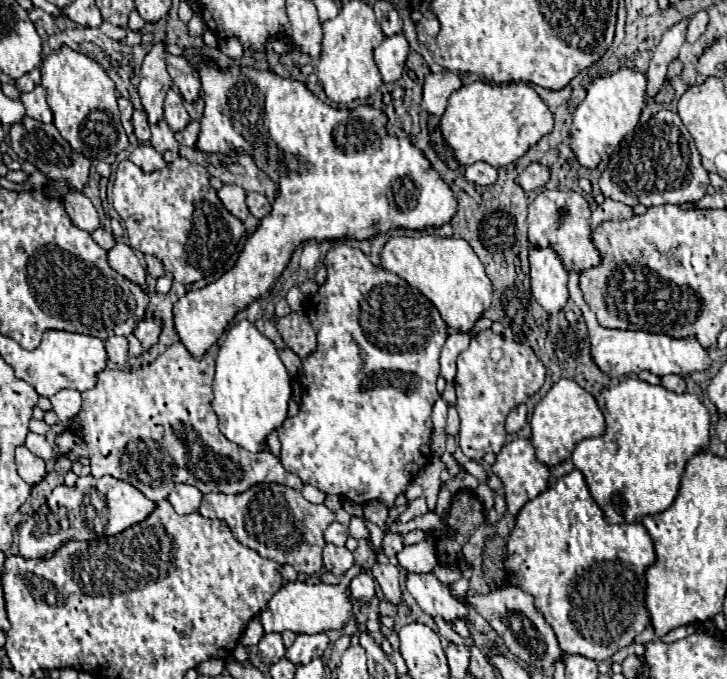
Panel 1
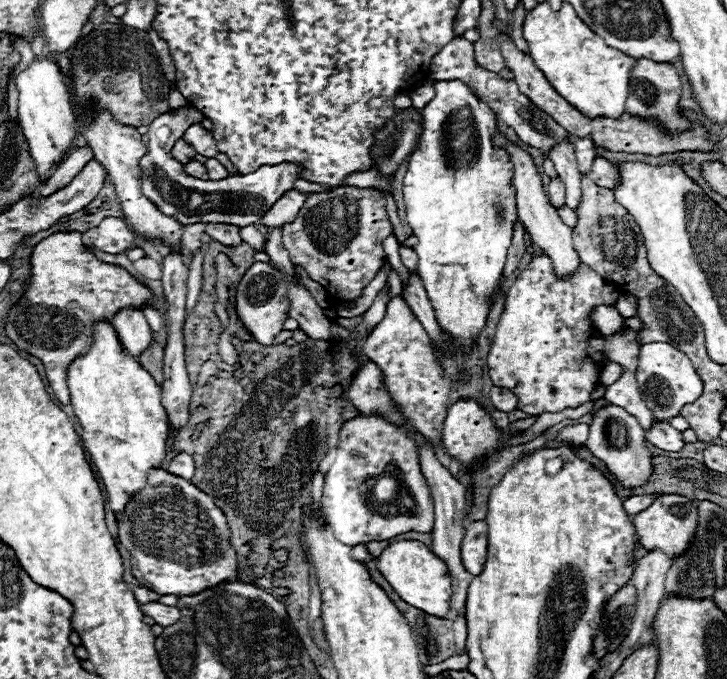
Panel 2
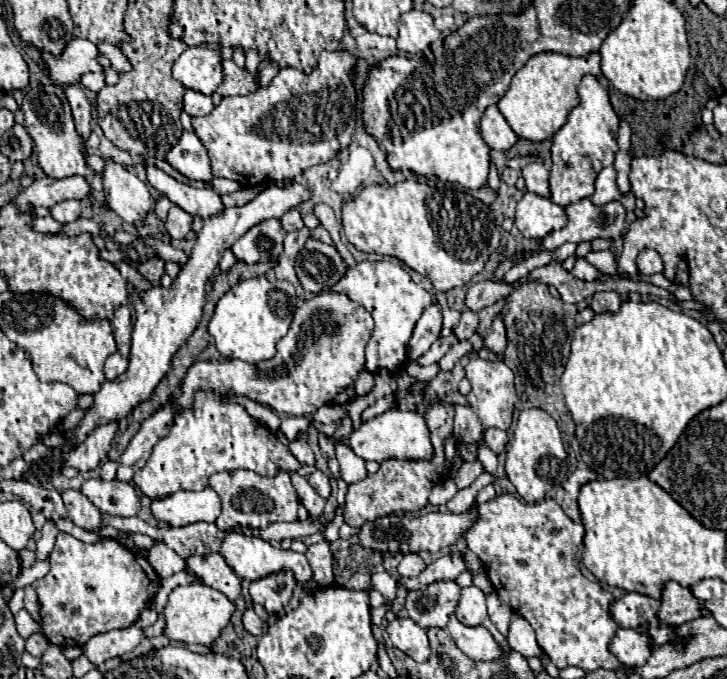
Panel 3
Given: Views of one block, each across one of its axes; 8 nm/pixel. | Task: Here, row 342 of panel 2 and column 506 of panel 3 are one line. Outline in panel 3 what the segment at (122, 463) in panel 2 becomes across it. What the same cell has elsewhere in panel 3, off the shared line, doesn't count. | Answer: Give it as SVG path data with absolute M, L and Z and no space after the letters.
M554 52L532 56L512 78L508 92L500 98L498 110L516 132L518 138L530 142L542 142L554 136L566 122L566 114L578 104L578 84L586 74L602 78L601 56L598 52L570 58Z

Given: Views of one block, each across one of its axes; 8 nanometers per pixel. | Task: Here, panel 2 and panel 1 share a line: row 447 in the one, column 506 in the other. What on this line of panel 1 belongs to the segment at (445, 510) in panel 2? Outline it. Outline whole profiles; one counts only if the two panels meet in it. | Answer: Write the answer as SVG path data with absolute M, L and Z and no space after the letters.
M518 404L506 418L506 432L518 432L526 424L526 404Z

